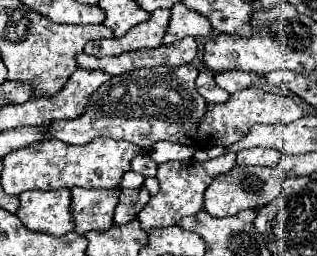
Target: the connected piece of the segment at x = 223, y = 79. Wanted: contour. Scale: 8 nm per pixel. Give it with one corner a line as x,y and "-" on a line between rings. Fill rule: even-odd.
223,71
223,73
215,73
215,81
221,89
225,89
227,93
235,93
241,89
247,89
255,83
257,75
253,73
245,73
245,71

